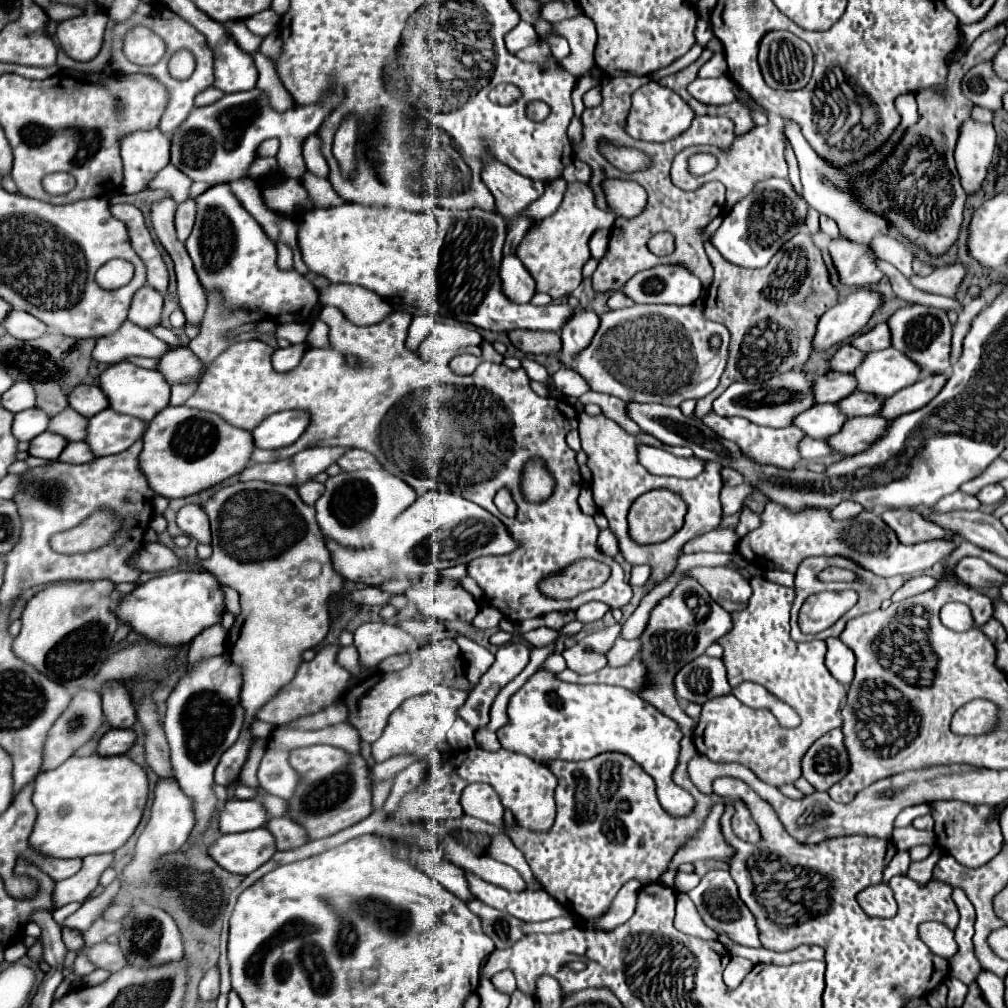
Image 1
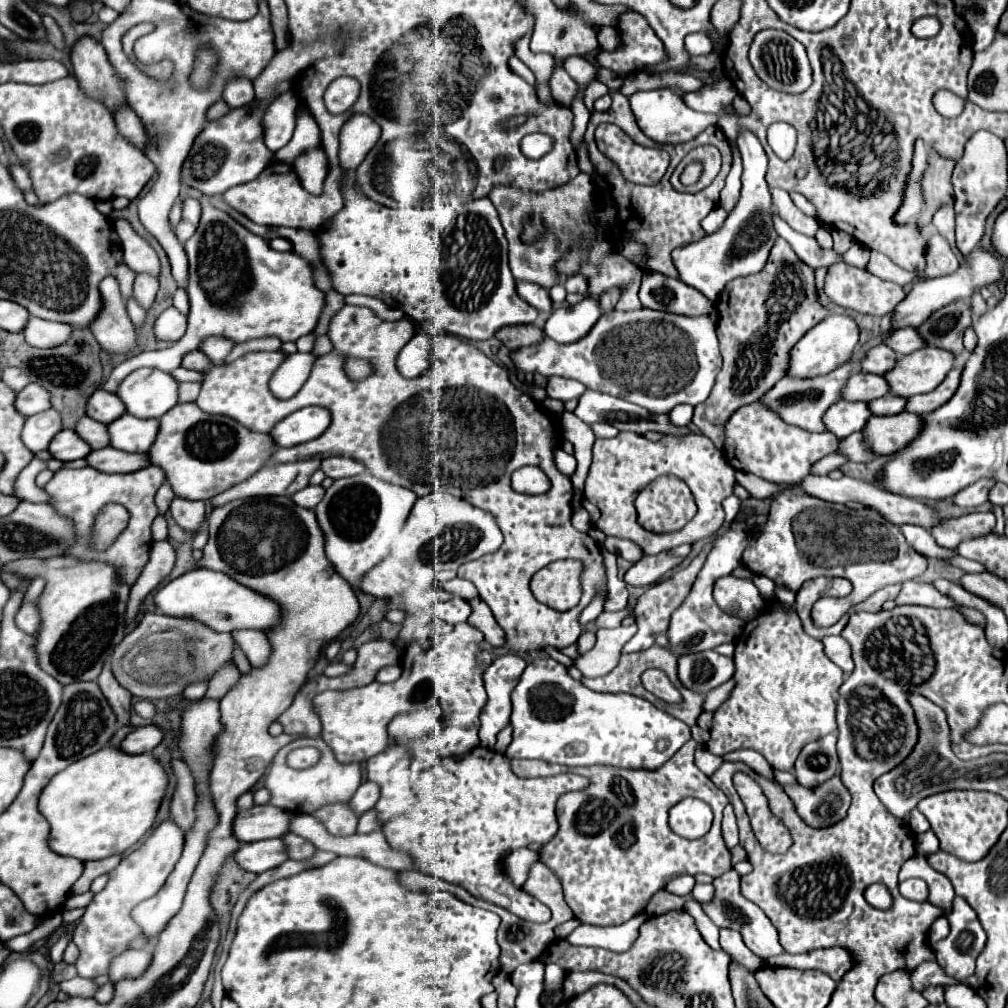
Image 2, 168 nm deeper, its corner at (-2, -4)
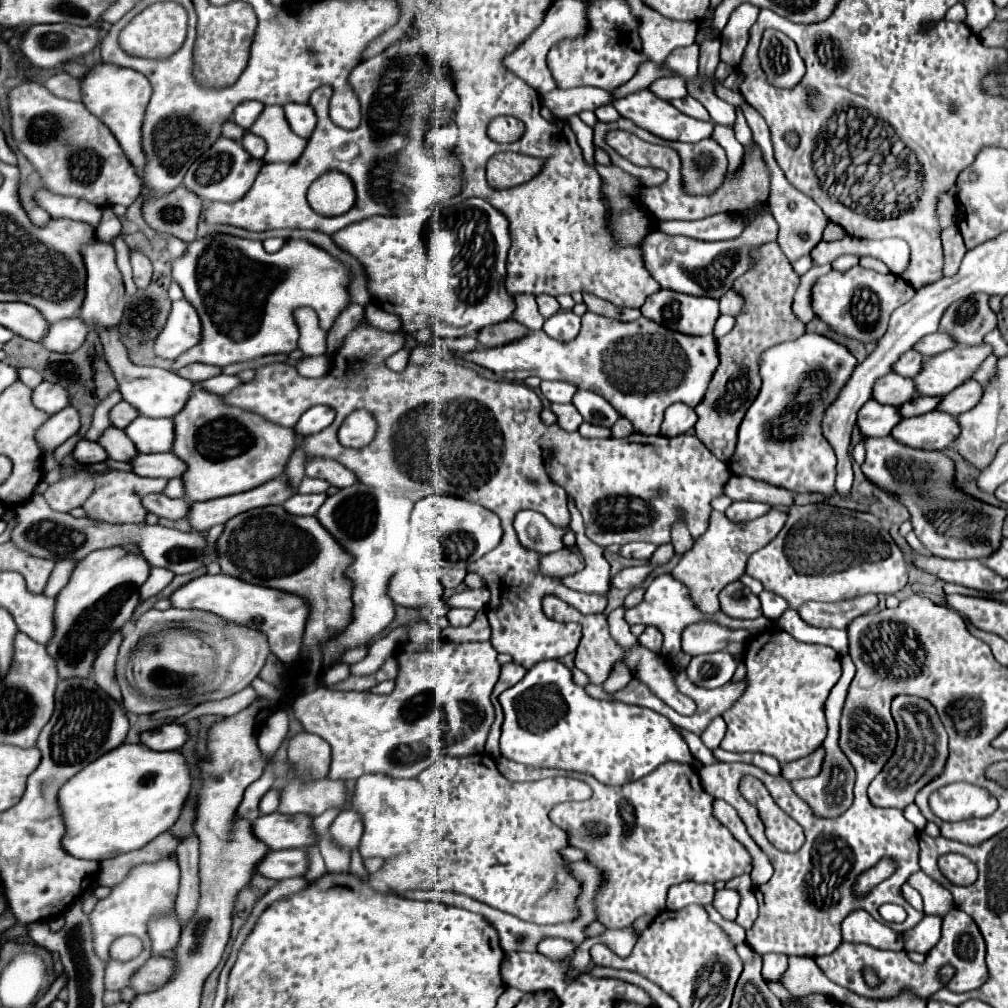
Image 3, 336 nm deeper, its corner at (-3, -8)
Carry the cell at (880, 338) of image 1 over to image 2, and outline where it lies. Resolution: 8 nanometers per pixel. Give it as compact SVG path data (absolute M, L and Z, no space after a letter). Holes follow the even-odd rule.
M897 328L883 342L891 350L895 350L895 354L911 354L913 350L919 350L925 346L925 342L921 342L919 334L913 328Z

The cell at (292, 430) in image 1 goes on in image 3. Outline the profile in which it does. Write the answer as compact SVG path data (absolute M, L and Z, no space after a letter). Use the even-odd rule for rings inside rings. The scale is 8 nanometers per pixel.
M314 406L302 414L302 418L298 420L294 430L296 430L296 434L310 436L310 434L316 434L316 432L324 430L326 426L330 426L332 420L334 420L334 410L330 406Z

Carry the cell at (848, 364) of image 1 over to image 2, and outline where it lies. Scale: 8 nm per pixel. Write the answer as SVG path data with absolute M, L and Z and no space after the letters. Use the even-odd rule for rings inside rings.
M879 344L875 348L869 348L867 354L859 360L859 368L863 372L871 372L871 374L883 374L885 370L889 370L895 362L897 354L893 350L889 350L889 346Z

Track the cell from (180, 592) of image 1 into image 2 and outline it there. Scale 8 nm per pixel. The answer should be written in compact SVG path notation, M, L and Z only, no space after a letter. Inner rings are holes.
M195 568L171 580L169 584L161 586L153 594L153 602L159 614L187 616L209 626L213 632L231 632L237 628L255 628L265 632L267 628L275 626L275 622L279 620L279 606L273 600L237 584L233 578L229 578L223 572L215 572L207 568Z

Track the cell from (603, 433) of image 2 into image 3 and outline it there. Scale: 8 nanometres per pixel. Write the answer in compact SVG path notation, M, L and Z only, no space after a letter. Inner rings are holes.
M618 418L616 424L612 426L612 436L616 438L626 438L632 434L632 424L626 418Z

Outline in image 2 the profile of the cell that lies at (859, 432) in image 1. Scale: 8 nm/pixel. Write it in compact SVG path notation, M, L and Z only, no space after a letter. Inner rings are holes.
M901 412L895 416L871 416L863 436L865 444L875 456L885 456L895 454L901 446L905 446L905 442L911 442L919 428L921 418L917 414Z

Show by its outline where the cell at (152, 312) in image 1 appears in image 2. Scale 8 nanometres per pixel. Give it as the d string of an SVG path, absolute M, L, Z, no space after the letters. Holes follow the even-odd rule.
M137 274L135 286L133 286L133 298L137 300L137 304L143 310L149 310L153 306L157 290L159 290L159 280L157 278L153 278L149 274Z

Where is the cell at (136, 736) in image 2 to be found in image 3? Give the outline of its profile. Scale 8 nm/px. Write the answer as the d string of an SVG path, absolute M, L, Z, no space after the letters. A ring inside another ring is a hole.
M162 724L154 730L142 734L142 744L150 746L152 750L180 750L188 740L188 730L182 724Z

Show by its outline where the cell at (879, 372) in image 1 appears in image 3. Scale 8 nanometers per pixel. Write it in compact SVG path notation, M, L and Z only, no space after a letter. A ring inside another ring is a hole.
M990 344L978 346L956 346L938 356L926 360L926 370L914 380L918 382L920 394L950 394L954 388L974 376L982 362L992 354Z

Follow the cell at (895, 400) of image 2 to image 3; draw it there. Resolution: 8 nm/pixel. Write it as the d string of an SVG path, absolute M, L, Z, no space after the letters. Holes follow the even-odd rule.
M920 394L918 398L914 398L914 402L902 404L902 416L910 418L910 416L922 416L926 412L932 412L940 404L940 400L942 396L922 396Z

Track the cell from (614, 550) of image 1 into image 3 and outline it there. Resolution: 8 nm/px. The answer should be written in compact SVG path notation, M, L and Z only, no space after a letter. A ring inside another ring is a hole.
M630 542L626 546L622 546L622 556L626 558L640 558L640 560L648 560L652 558L656 546L654 544L646 544L646 542Z

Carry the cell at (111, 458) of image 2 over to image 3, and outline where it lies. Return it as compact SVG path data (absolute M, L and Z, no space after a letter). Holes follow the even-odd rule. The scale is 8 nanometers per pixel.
M172 452L168 454L140 454L132 460L134 474L148 478L180 478L186 472L186 464Z

